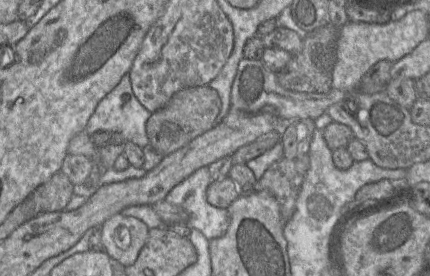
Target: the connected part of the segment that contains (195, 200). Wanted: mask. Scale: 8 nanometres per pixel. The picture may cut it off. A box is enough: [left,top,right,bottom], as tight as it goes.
[165,166,230,240]

